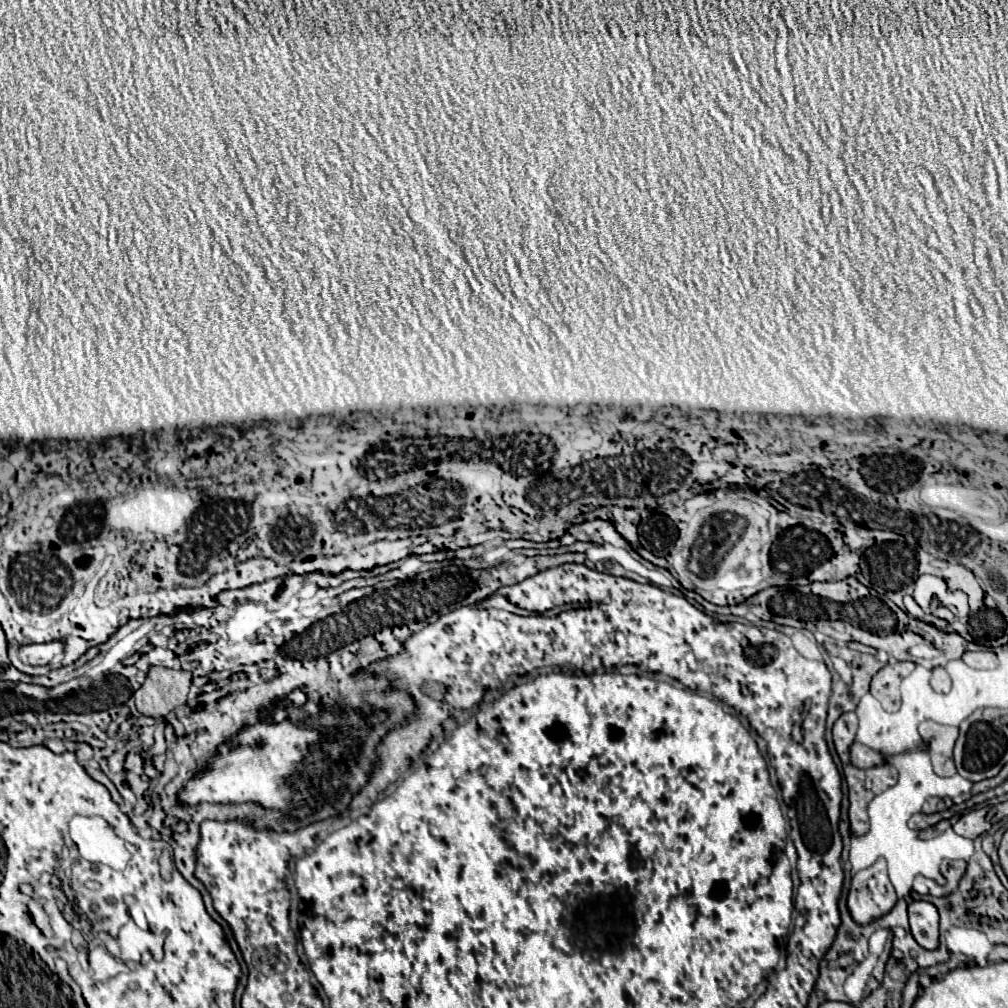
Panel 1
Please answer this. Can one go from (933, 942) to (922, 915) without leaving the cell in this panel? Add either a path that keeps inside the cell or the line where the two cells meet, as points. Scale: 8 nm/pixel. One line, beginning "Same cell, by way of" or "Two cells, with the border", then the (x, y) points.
Same cell, by way of (934, 926)

